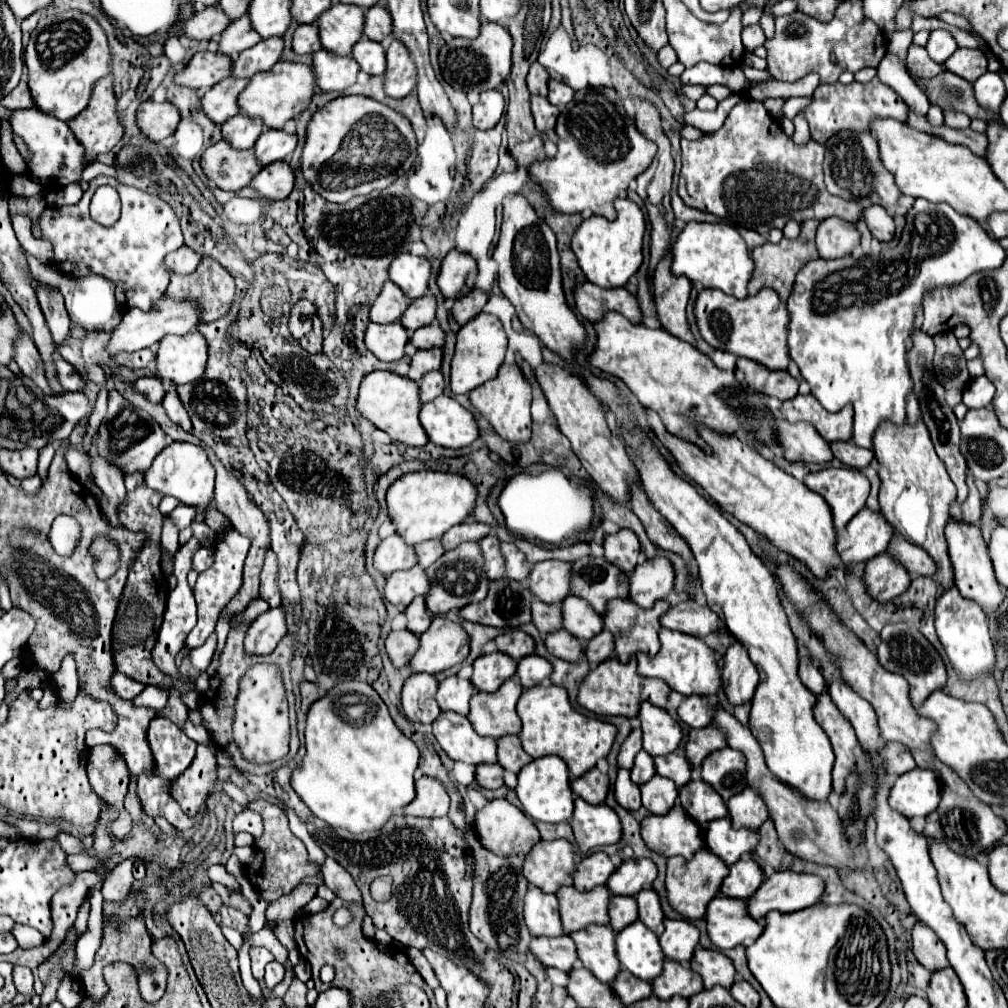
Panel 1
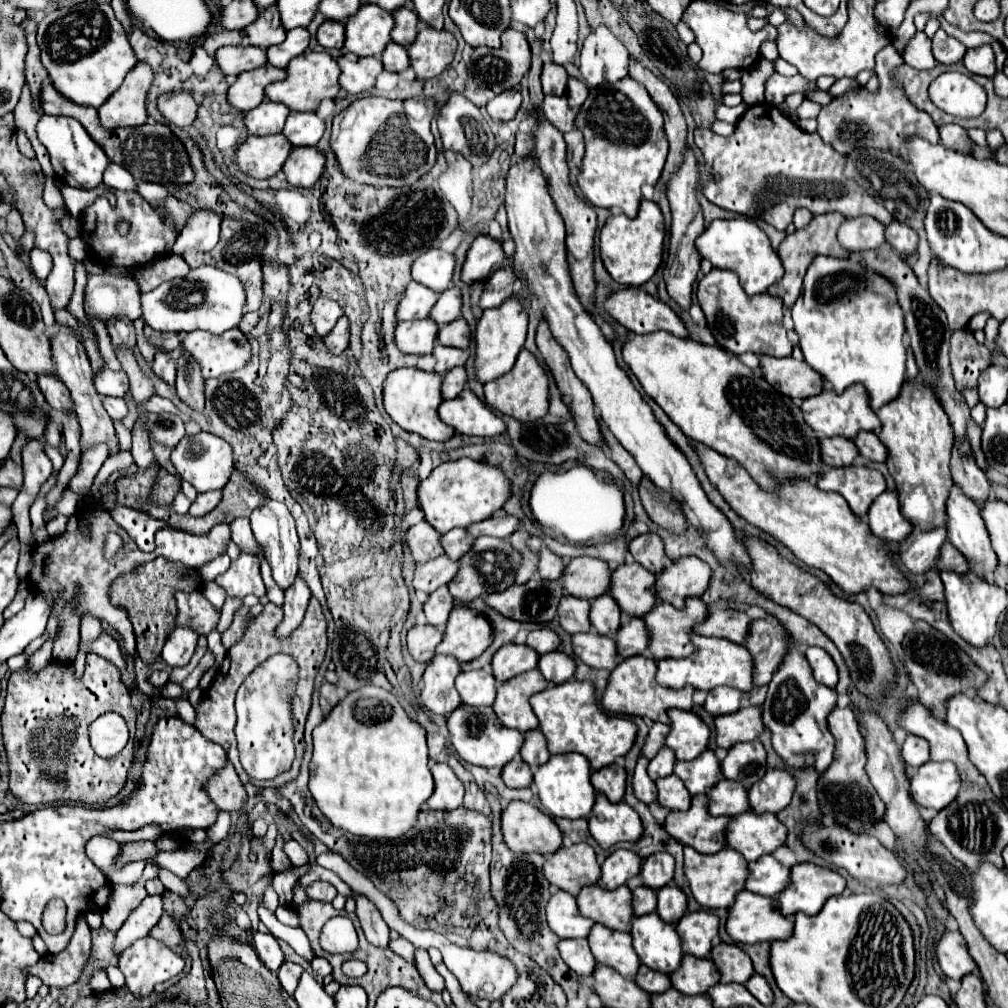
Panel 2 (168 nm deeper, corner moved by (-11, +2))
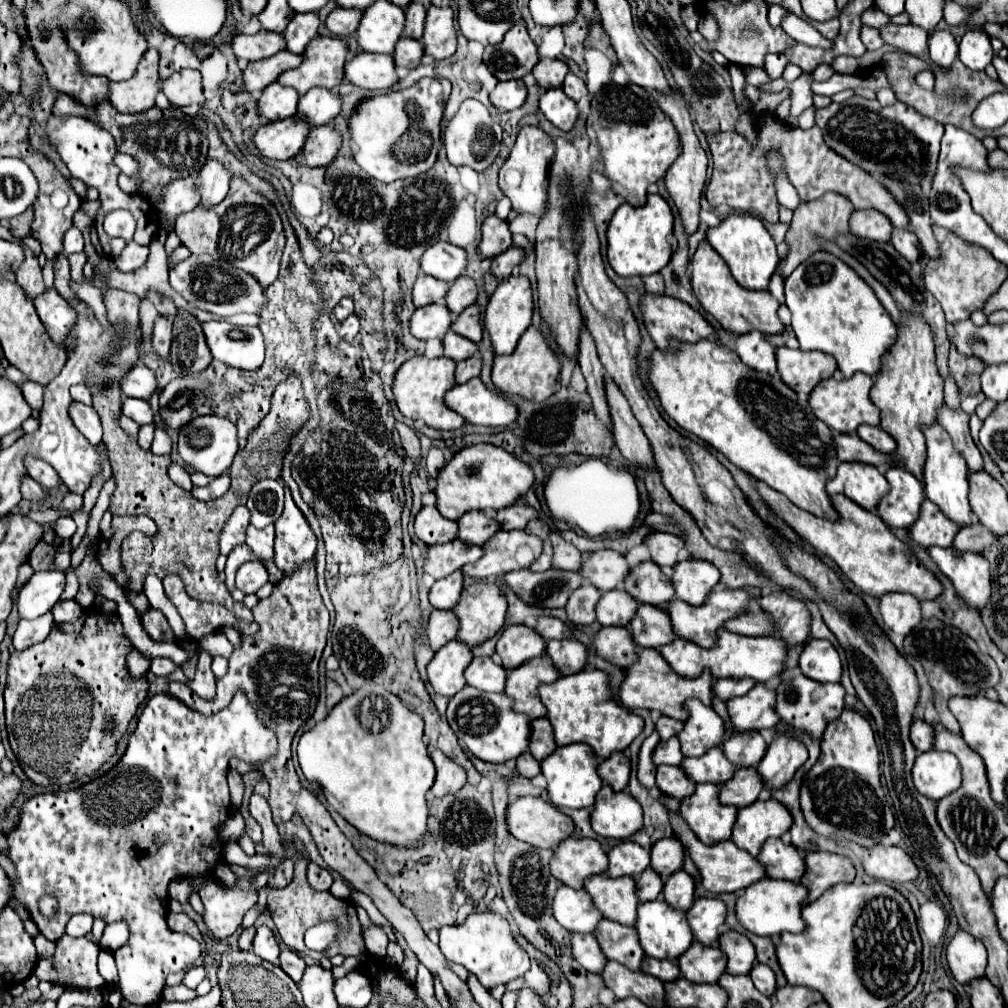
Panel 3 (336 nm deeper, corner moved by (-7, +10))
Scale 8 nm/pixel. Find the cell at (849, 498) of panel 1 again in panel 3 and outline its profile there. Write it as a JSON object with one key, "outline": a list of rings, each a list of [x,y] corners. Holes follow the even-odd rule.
{"outline":[[[842,463],[838,475],[826,485],[826,489],[830,497],[842,493],[864,509],[876,511],[884,493],[890,491],[890,483],[874,465]]]}

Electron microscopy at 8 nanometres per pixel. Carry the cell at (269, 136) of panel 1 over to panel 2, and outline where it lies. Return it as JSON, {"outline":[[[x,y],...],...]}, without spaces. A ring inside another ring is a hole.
{"outline":[[[290,113],[282,133],[292,147],[314,147],[324,133],[324,121],[316,113]]]}

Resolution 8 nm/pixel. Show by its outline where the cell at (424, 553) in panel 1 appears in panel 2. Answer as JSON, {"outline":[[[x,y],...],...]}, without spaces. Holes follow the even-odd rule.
{"outline":[[[452,529],[452,531],[448,531],[446,535],[442,535],[442,539],[440,539],[440,543],[442,543],[442,547],[444,547],[444,553],[452,559],[452,561],[456,561],[456,559],[460,559],[470,547],[472,547],[472,537],[466,533],[466,529]]]}

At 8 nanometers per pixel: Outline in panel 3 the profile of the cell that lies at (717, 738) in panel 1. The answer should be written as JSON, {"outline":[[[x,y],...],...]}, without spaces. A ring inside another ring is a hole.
{"outline":[[[756,683],[746,695],[728,701],[728,713],[736,729],[770,729],[780,717],[776,713],[776,693],[764,683]]]}

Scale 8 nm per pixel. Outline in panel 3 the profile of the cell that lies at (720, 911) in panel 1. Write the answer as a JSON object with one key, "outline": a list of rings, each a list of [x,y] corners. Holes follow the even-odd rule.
{"outline":[[[762,879],[756,881],[752,887],[744,889],[738,895],[736,901],[736,917],[740,921],[740,925],[744,929],[748,929],[750,933],[756,935],[766,935],[766,937],[774,937],[780,935],[784,931],[792,931],[792,933],[800,933],[806,923],[802,919],[802,901],[808,897],[808,889],[800,883],[788,883],[782,879]]]}

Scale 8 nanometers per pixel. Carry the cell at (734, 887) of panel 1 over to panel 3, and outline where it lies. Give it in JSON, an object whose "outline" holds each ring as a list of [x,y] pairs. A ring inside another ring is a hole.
{"outline":[[[772,837],[764,843],[758,859],[762,861],[762,865],[766,865],[768,877],[772,879],[786,879],[798,883],[806,871],[802,853],[794,845],[784,843],[778,837]]]}

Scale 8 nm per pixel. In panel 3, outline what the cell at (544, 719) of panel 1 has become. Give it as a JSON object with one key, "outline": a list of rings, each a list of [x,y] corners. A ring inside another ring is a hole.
{"outline":[[[584,669],[574,675],[560,677],[550,685],[540,685],[540,699],[548,709],[548,719],[554,727],[558,745],[586,743],[600,759],[614,751],[624,751],[644,729],[644,719],[622,707],[610,691],[610,675],[600,669]]]}

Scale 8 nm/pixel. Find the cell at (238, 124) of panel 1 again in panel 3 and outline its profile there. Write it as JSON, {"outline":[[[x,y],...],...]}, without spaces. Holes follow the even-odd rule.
{"outline":[[[272,83],[262,91],[258,99],[258,113],[266,121],[280,121],[284,117],[292,117],[298,107],[298,93],[292,87],[284,87],[280,83]]]}

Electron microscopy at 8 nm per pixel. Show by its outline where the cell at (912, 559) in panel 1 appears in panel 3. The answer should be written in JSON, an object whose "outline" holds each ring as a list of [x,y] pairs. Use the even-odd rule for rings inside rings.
{"outline":[[[972,523],[960,529],[960,533],[954,539],[954,547],[958,547],[960,551],[976,551],[982,553],[988,545],[992,545],[998,539],[996,533],[992,533],[990,529],[986,529],[980,523]]]}

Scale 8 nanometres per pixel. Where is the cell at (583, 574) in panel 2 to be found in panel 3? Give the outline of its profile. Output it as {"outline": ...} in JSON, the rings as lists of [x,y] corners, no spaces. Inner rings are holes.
{"outline":[[[600,549],[584,559],[582,577],[590,579],[602,593],[616,589],[630,573],[630,565],[626,557],[614,549]]]}

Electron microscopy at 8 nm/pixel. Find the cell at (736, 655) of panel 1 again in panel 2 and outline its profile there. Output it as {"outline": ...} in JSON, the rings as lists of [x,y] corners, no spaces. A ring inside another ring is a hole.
{"outline":[[[766,615],[764,619],[756,619],[750,625],[750,633],[744,641],[744,647],[752,653],[754,661],[754,687],[768,685],[772,673],[780,665],[780,657],[784,655],[784,633],[780,633],[784,625],[774,617]]]}

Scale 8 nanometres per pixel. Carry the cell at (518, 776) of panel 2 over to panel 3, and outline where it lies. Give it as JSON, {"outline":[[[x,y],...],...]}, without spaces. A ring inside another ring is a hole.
{"outline":[[[526,751],[516,759],[516,771],[524,777],[534,777],[540,773],[540,763],[532,757],[530,751]]]}

